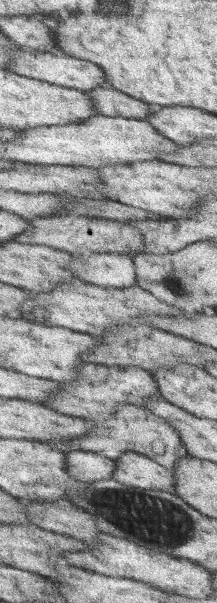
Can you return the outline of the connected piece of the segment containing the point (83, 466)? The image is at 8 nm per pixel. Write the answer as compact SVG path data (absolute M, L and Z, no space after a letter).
M71 451L67 454L67 472L80 484L113 479L115 459L91 451Z

